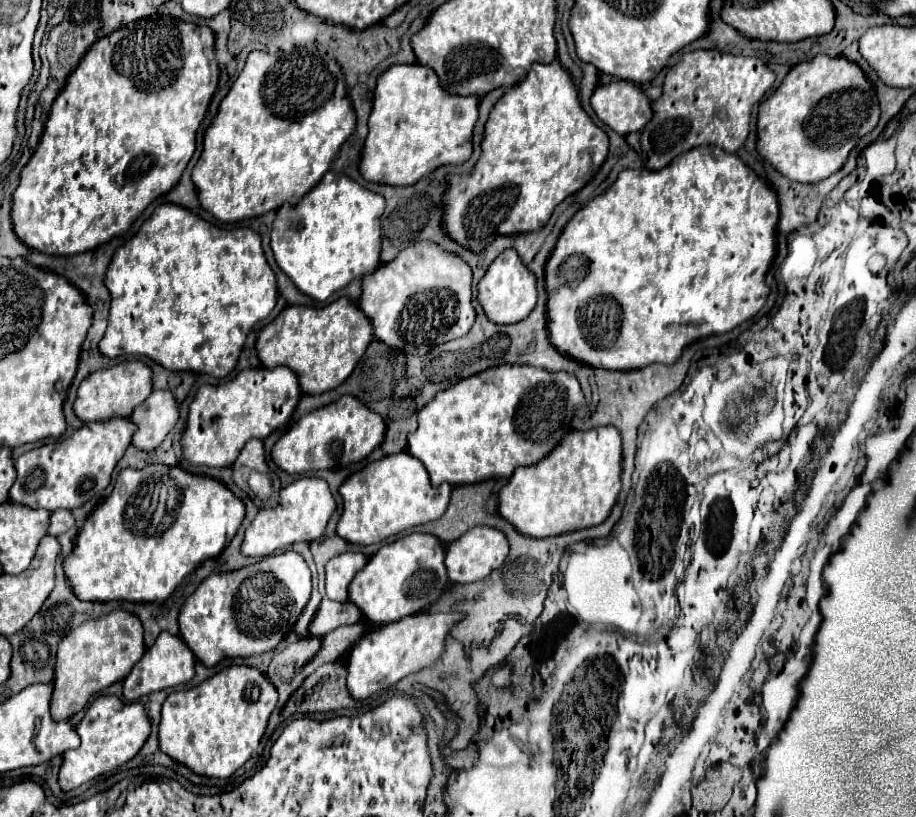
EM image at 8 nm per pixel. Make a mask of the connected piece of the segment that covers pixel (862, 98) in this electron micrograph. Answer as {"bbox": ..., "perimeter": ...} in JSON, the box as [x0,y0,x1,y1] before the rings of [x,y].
{"bbox":[756,55,880,183],"perimeter":[[[818,55],[810,61],[794,65],[780,87],[764,103],[760,103],[756,121],[756,151],[784,177],[798,183],[818,183],[844,165],[848,153],[866,133],[876,127],[878,119],[880,107],[876,93],[864,71],[846,57],[832,59],[828,55]]]}

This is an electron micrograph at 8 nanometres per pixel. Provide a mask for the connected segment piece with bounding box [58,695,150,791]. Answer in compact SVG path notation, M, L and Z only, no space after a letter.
M98 695L92 699L82 721L76 725L76 731L82 745L62 755L62 767L58 773L62 791L72 791L82 783L130 761L150 735L150 719L140 703L124 703L122 699L112 695Z

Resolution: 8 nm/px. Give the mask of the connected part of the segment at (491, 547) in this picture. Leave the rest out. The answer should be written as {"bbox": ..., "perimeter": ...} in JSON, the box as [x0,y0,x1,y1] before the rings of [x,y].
{"bbox":[446,527,508,583],"perimeter":[[[474,527],[452,541],[446,549],[446,569],[452,583],[474,583],[484,579],[490,571],[504,565],[508,555],[508,541],[504,533],[492,527]]]}

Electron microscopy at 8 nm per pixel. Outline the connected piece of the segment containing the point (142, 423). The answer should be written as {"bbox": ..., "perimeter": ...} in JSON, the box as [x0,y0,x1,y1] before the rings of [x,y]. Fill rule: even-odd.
{"bbox":[130,391,178,451],"perimeter":[[[152,391],[144,405],[134,409],[130,421],[138,427],[132,445],[154,451],[178,421],[178,403],[170,391]]]}

